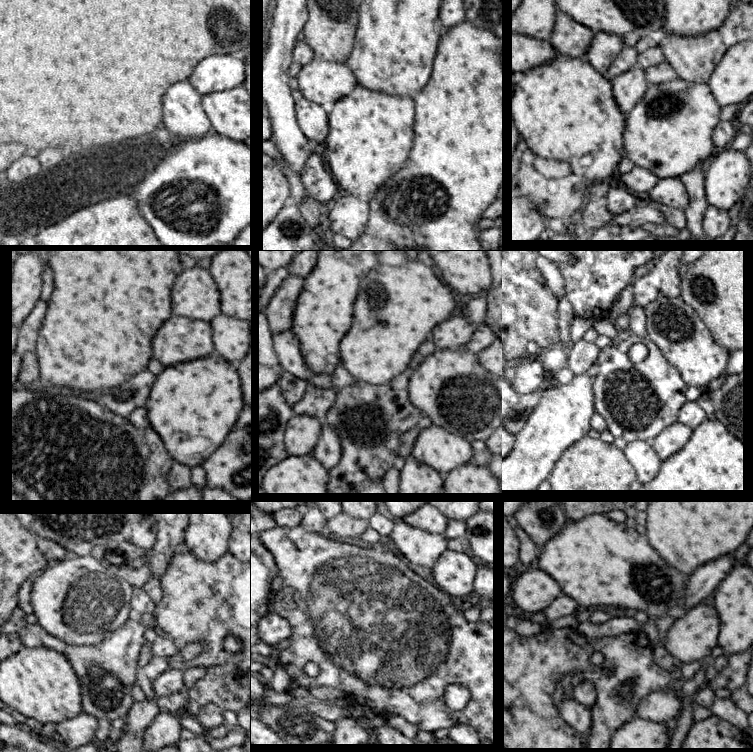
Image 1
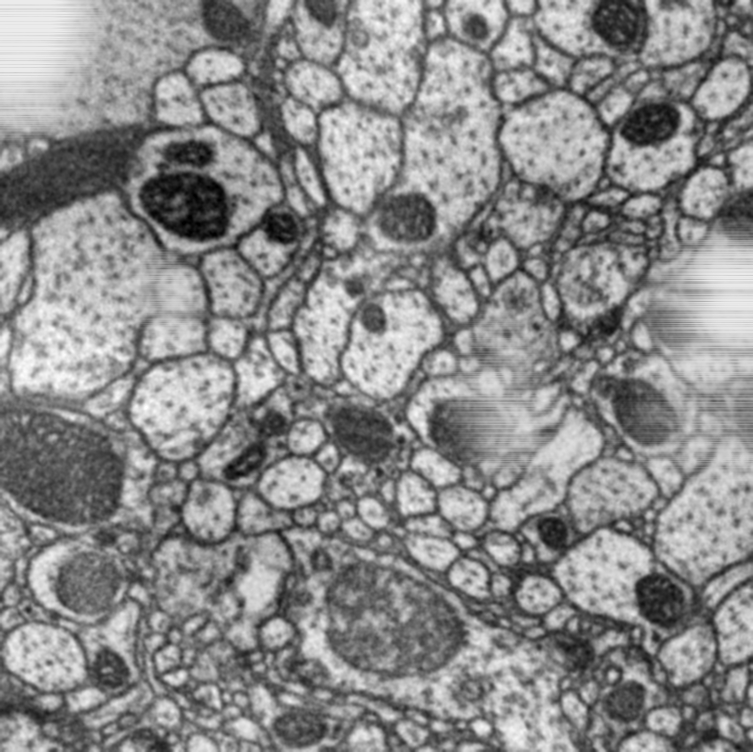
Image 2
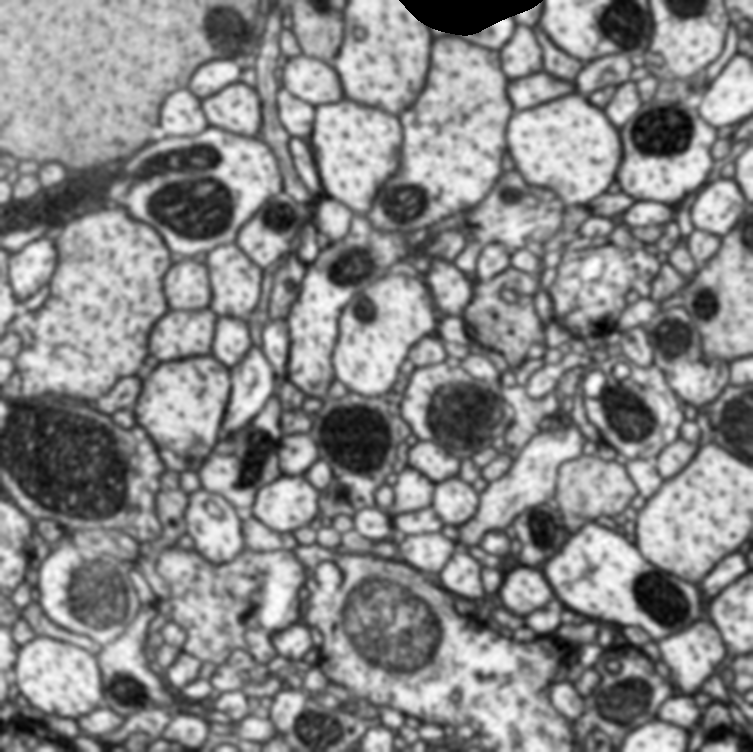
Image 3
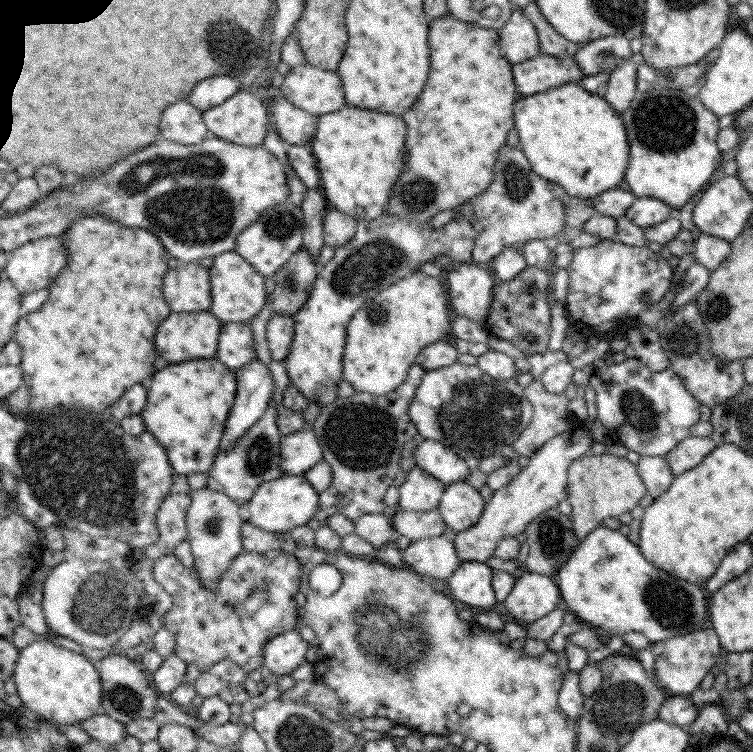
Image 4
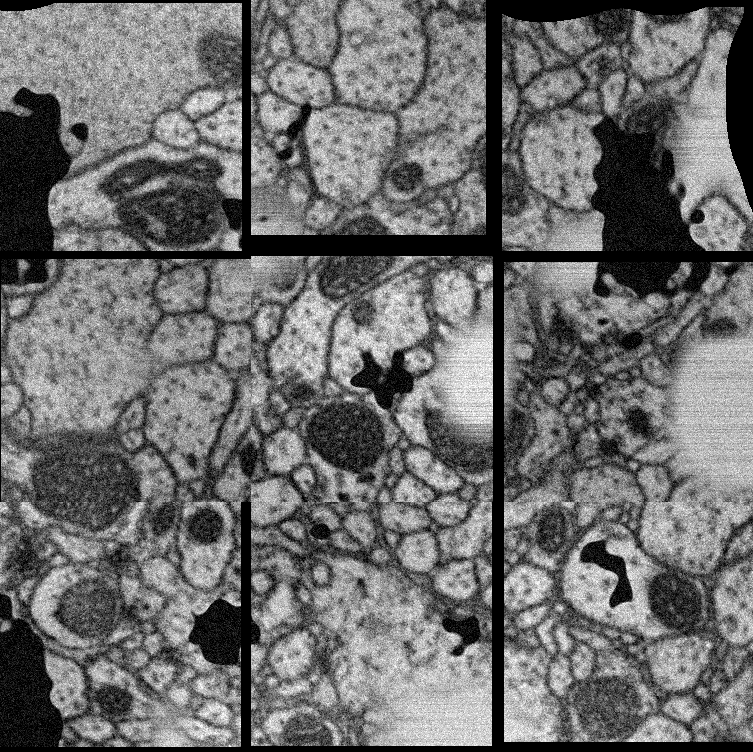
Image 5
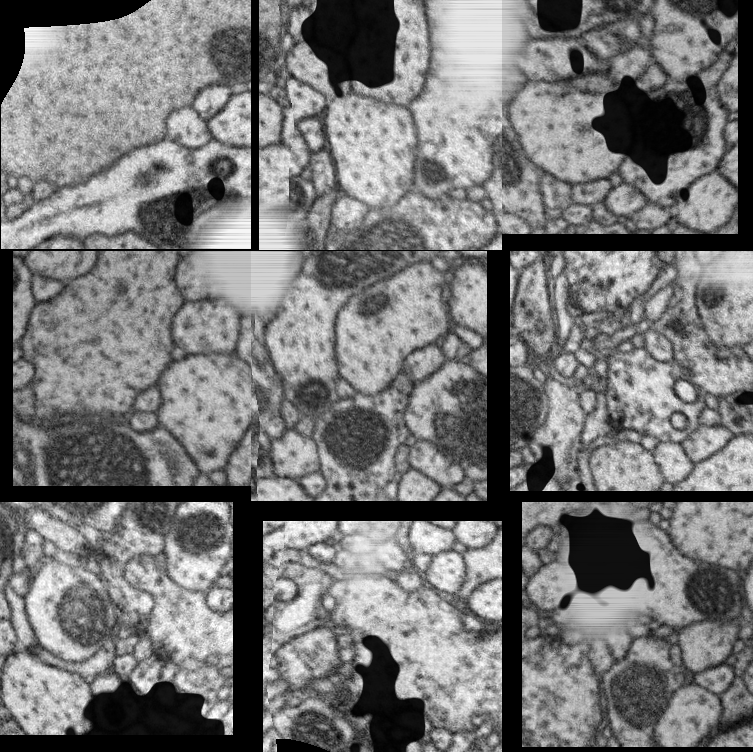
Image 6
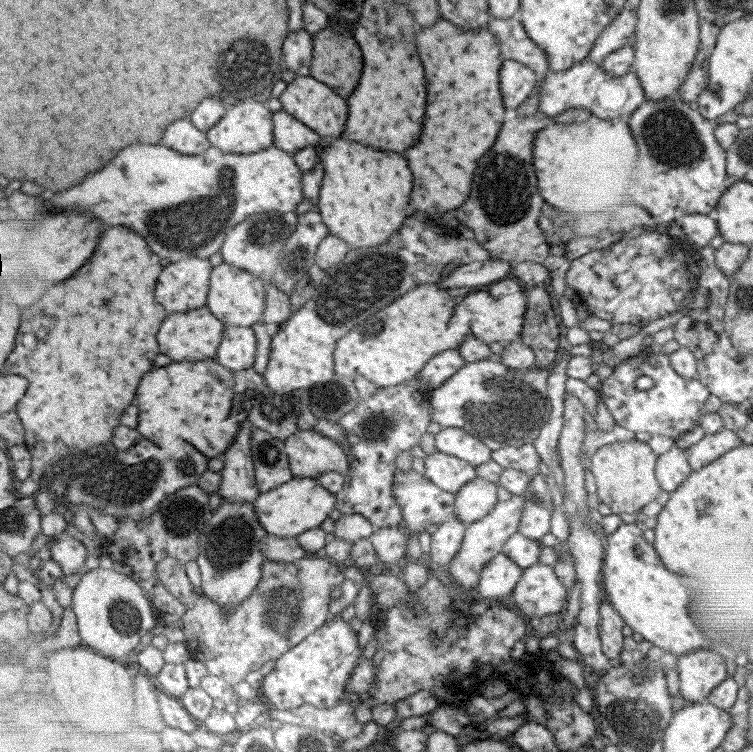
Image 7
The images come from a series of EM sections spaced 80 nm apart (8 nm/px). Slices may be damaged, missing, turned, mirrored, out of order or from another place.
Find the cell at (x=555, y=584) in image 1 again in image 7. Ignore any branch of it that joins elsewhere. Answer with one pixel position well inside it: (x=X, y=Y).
(x=540, y=594)

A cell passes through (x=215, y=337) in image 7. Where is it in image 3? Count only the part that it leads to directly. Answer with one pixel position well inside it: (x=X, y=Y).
(x=178, y=335)

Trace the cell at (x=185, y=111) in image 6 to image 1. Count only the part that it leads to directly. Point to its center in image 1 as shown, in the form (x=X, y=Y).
(x=184, y=113)

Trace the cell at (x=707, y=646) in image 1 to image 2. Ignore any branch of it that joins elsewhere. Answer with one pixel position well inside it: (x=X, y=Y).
(x=688, y=657)

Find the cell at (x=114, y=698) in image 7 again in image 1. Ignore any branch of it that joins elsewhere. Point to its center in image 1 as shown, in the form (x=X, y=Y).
(x=40, y=682)

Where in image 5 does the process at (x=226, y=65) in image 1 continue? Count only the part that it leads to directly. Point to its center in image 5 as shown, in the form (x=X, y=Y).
(x=206, y=102)

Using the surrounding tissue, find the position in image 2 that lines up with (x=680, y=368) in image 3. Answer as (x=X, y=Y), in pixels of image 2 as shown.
(x=687, y=360)

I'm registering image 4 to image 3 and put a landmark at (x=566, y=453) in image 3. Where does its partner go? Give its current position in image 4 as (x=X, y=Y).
(x=576, y=452)

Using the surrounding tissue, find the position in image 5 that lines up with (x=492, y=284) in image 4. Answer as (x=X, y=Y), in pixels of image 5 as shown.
(x=467, y=285)

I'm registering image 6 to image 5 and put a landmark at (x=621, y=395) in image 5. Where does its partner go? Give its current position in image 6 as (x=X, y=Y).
(x=623, y=367)

